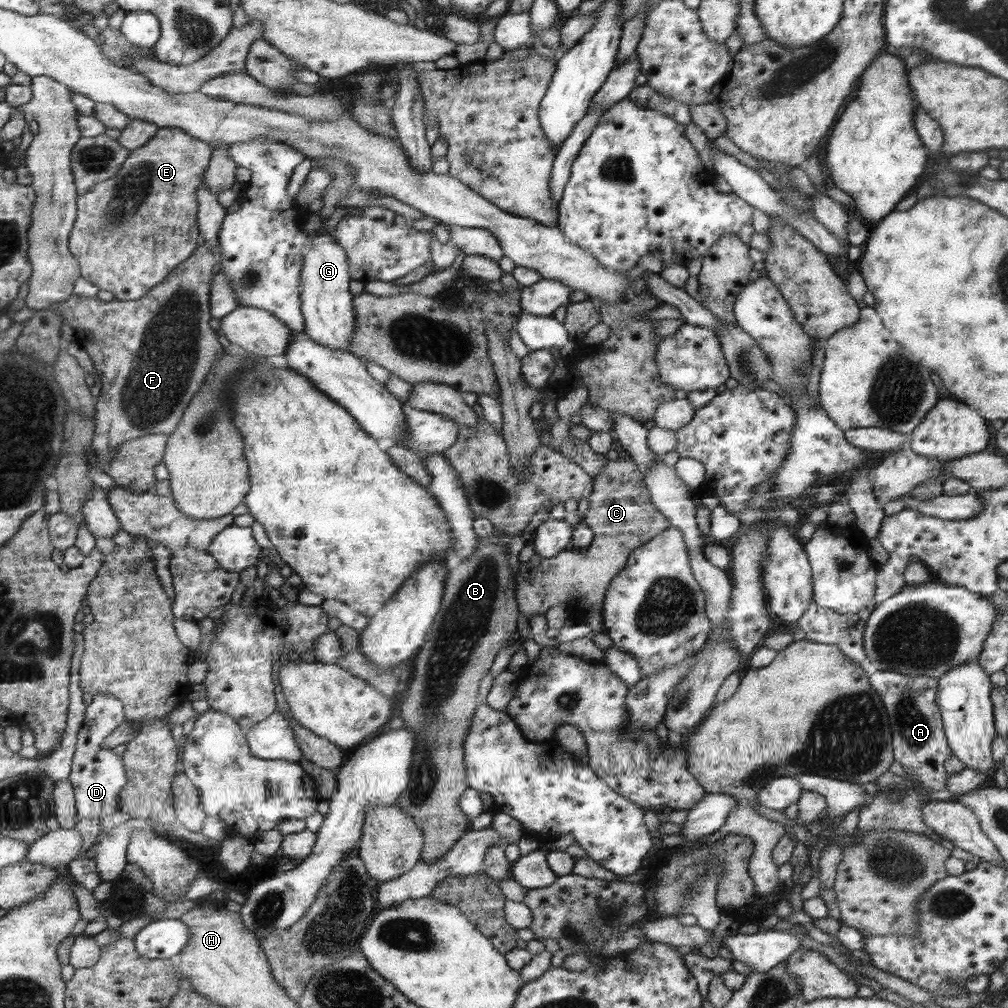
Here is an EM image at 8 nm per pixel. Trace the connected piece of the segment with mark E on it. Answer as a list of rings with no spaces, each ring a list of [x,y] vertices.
[[[158,127],[158,133],[152,139],[149,139],[142,147],[131,152],[131,155],[123,164],[123,168],[113,179],[107,180],[103,184],[97,184],[91,192],[83,196],[79,195],[78,217],[70,234],[70,251],[80,262],[82,277],[93,282],[95,286],[99,286],[101,290],[110,291],[119,300],[136,301],[142,299],[153,287],[167,279],[181,263],[191,258],[193,252],[201,244],[198,219],[200,215],[200,198],[198,197],[198,192],[200,192],[201,185],[203,185],[203,176],[201,175],[208,171],[213,158],[213,151],[213,145],[200,138],[191,136],[182,128]]]

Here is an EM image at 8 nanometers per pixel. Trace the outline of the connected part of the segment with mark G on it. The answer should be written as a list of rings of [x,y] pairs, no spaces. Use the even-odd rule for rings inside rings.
[[[329,228],[310,237],[310,249],[305,253],[302,270],[302,312],[307,328],[304,331],[313,340],[339,350],[348,350],[354,335],[357,314],[352,293],[352,272],[348,250],[337,240]]]

